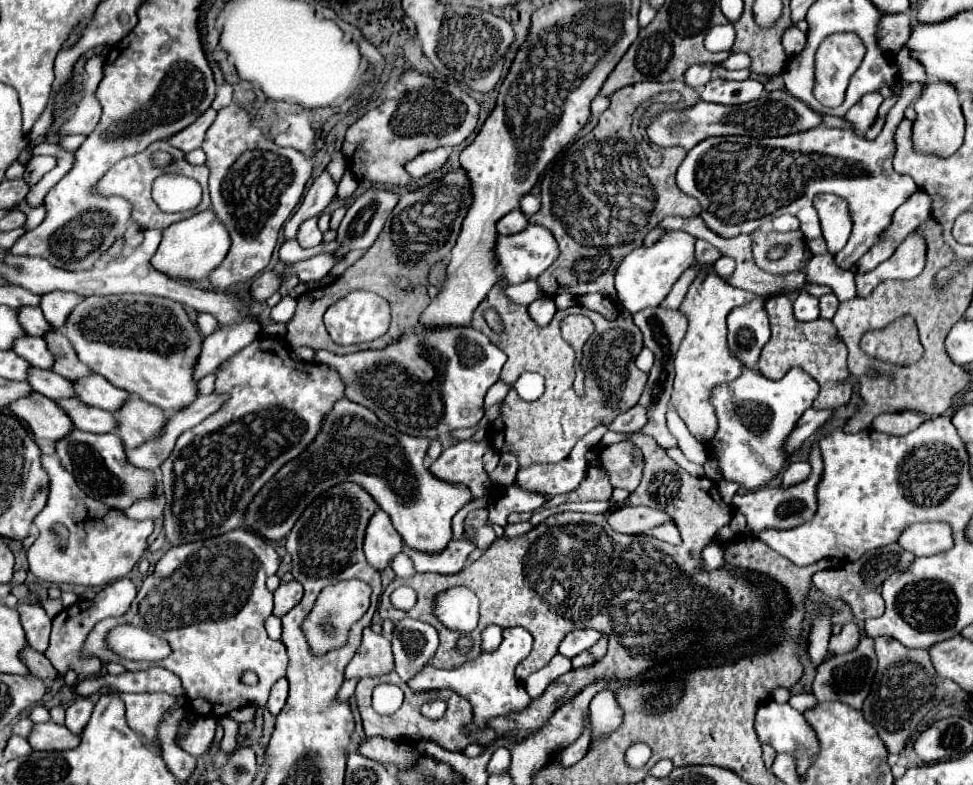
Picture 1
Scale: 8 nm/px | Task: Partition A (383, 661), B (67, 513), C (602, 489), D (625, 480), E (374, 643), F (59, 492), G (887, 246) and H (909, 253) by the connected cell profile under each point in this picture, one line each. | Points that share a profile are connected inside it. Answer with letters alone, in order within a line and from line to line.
A E
B F
C
D
G
H

